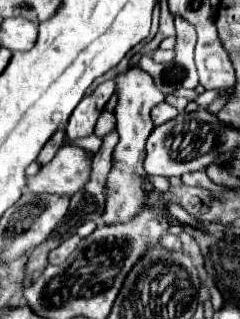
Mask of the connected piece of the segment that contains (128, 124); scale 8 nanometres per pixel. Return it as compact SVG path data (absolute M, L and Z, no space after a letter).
M129 67L125 73L115 77L115 91L117 91L117 105L115 105L115 117L117 117L117 133L119 143L113 151L113 169L107 179L107 207L103 213L105 223L123 223L129 221L133 215L143 211L143 207L149 203L147 197L147 185L141 181L145 175L143 171L143 159L145 159L145 141L149 133L153 131L153 123L149 117L151 107L165 101L165 95L155 87L151 75L143 71L141 67Z

